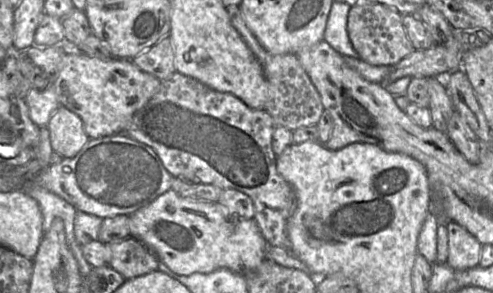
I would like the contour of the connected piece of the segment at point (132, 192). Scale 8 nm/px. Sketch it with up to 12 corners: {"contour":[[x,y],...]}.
{"contour":[[126,134],[89,139],[30,181],[76,210],[80,245],[103,219],[172,187],[156,152]]}

